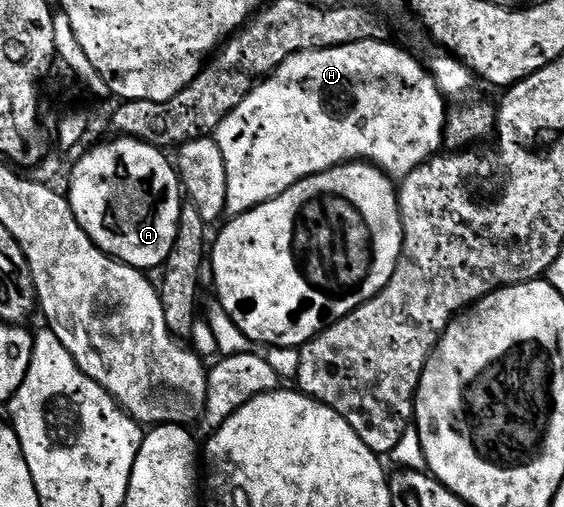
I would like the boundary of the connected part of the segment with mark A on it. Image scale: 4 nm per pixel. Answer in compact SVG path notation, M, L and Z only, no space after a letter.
M128 136L112 138L109 144L100 144L92 148L72 168L72 181L68 184L66 195L68 205L78 218L78 226L86 230L92 241L115 260L129 264L131 268L149 270L164 266L174 250L178 238L180 207L182 205L182 185L180 173L173 161L168 160L163 151L141 140L132 140Z

